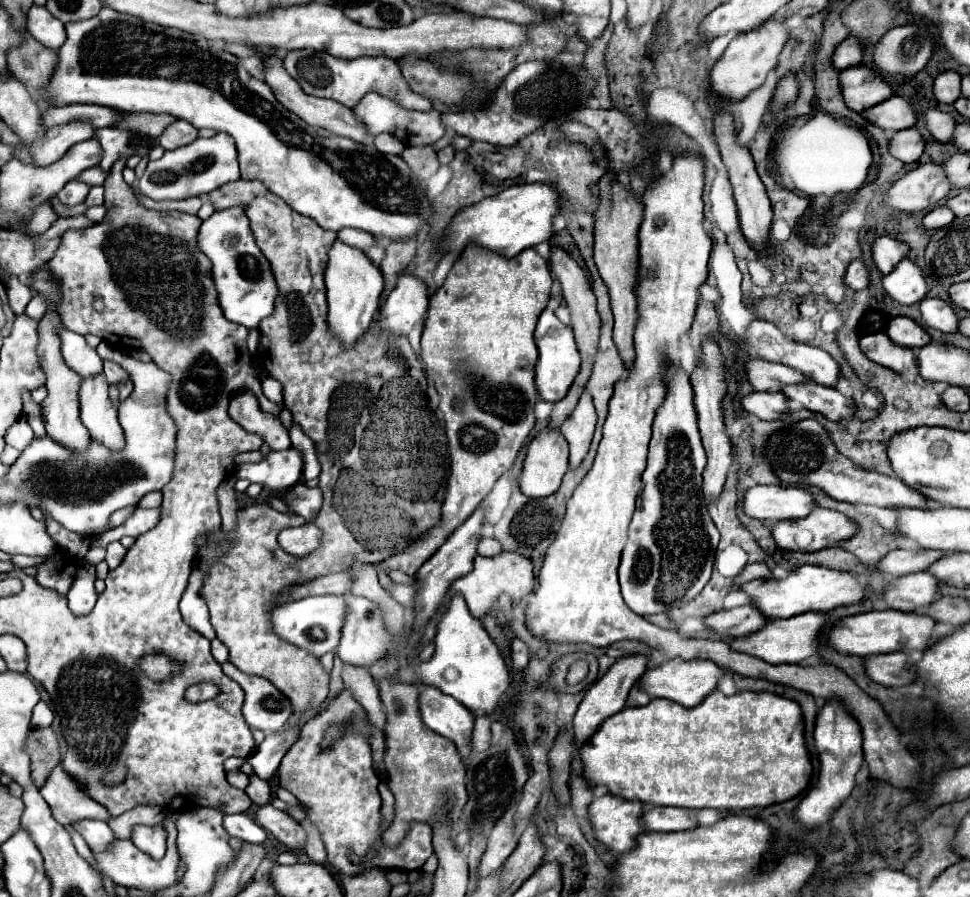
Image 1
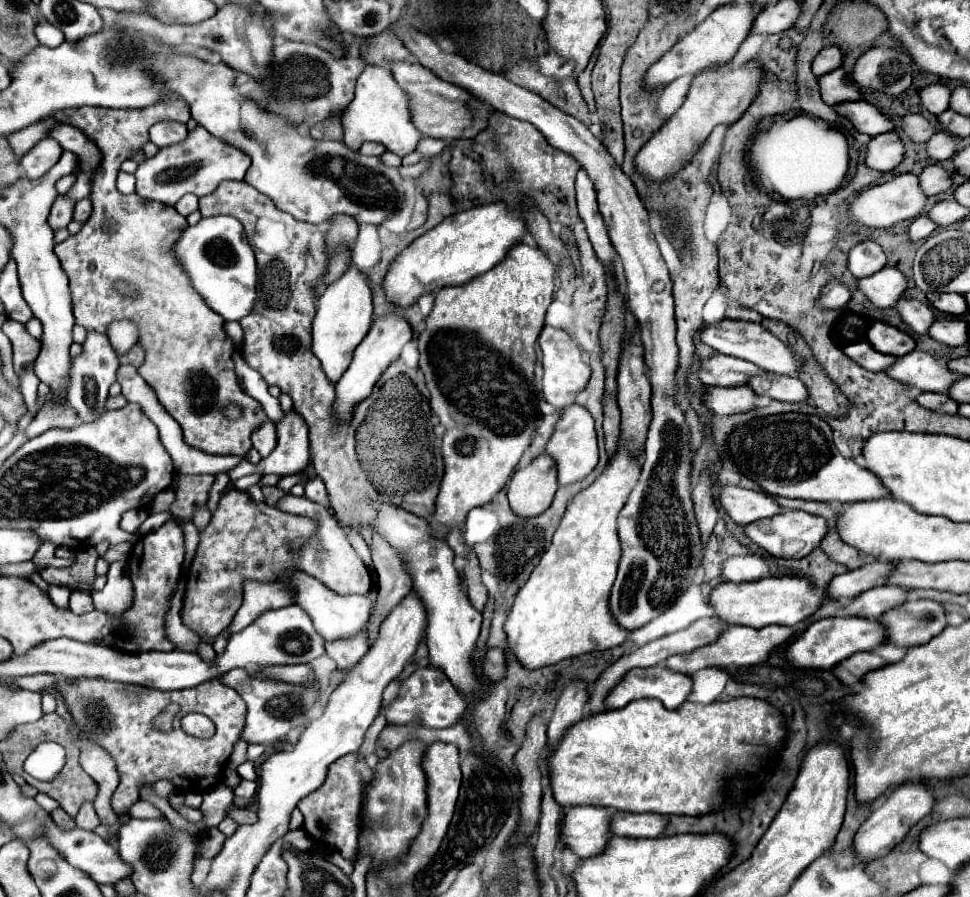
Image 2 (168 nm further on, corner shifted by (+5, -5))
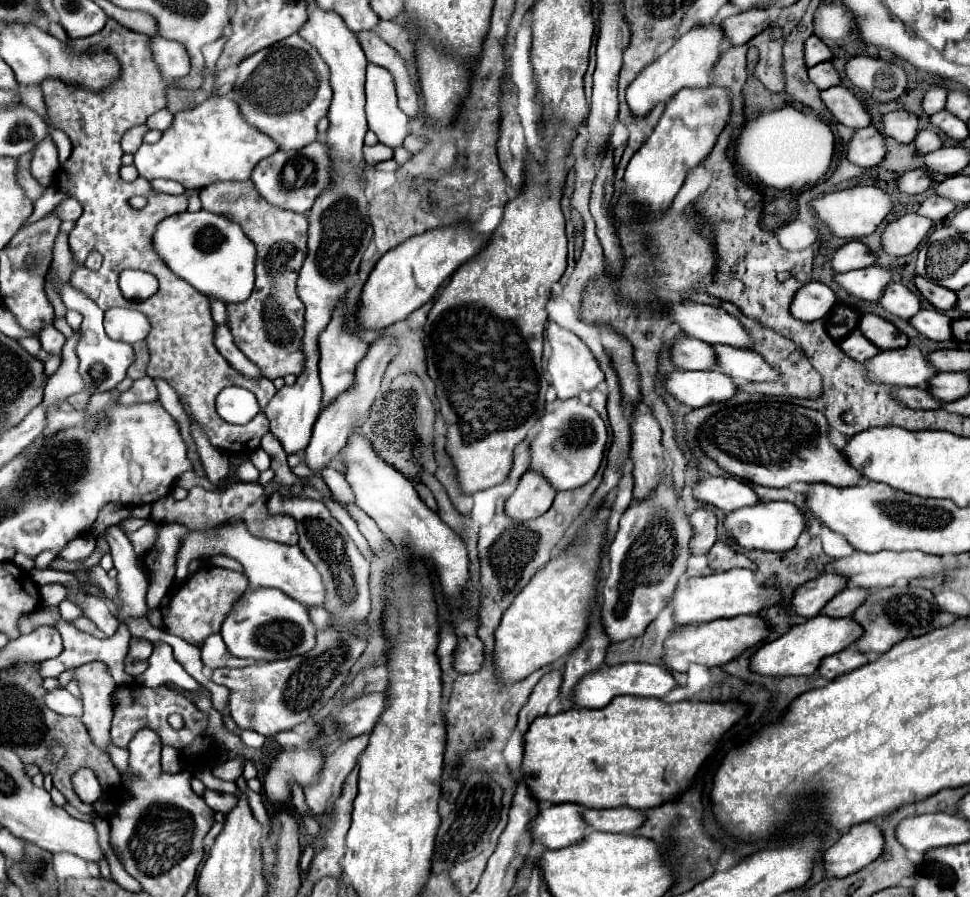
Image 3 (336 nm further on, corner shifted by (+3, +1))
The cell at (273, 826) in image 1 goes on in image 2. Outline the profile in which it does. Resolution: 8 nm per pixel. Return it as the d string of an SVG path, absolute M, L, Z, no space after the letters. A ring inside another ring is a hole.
M232 805L230 817L232 817L238 825L256 823L256 811L254 811L254 809L240 809L240 807L234 807L234 805Z

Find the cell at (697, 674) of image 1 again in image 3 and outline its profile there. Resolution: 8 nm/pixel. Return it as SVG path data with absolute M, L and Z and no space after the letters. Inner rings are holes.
M622 663L616 667L598 669L594 673L586 673L588 677L582 677L578 685L574 687L574 705L578 707L594 707L600 709L608 705L618 695L634 695L634 697L664 697L668 691L676 687L676 681L672 673L662 665L650 665L650 663Z

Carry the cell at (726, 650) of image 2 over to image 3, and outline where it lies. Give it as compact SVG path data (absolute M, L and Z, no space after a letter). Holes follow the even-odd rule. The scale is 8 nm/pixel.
M738 615L734 619L714 619L710 623L688 625L688 627L676 627L664 641L662 661L668 669L684 671L684 673L692 663L698 663L704 667L720 667L730 663L744 649L766 639L766 635L768 635L766 623L760 617L750 617L750 615Z

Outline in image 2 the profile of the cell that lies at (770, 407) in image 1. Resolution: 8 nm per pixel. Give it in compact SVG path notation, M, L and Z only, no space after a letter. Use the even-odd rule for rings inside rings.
M708 387L704 405L718 415L748 413L756 407L756 393L744 387Z

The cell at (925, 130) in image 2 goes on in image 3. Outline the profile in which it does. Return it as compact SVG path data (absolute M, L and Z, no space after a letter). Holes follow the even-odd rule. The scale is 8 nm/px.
M904 109L892 111L882 117L882 135L892 137L898 143L912 143L918 133L918 117Z

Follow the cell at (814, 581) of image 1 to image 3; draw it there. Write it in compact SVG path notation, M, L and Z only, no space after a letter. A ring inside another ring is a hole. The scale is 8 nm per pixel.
M730 569L724 573L712 573L708 577L692 577L684 585L678 585L668 605L674 609L674 623L676 625L692 625L692 623L706 623L722 617L736 617L758 613L764 607L776 605L780 601L778 589L758 587L754 573L748 569Z

